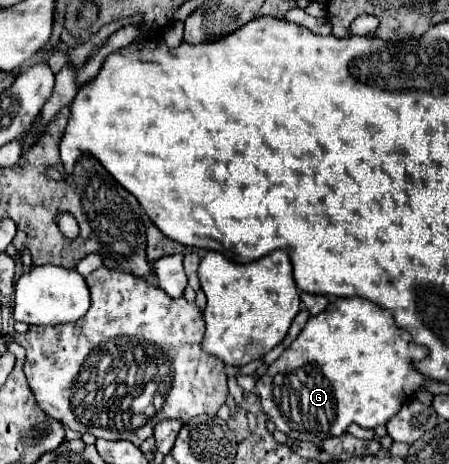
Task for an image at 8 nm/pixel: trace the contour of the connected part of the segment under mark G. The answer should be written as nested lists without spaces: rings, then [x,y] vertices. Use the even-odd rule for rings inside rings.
[[[357,296],[337,298],[327,310],[307,320],[301,334],[259,378],[257,392],[263,412],[275,422],[277,430],[293,440],[321,444],[329,436],[343,434],[353,422],[363,428],[377,428],[395,416],[403,400],[423,382],[423,374],[411,366],[411,360],[421,360],[425,356],[427,348],[415,344],[405,328],[397,328],[391,312]]]

